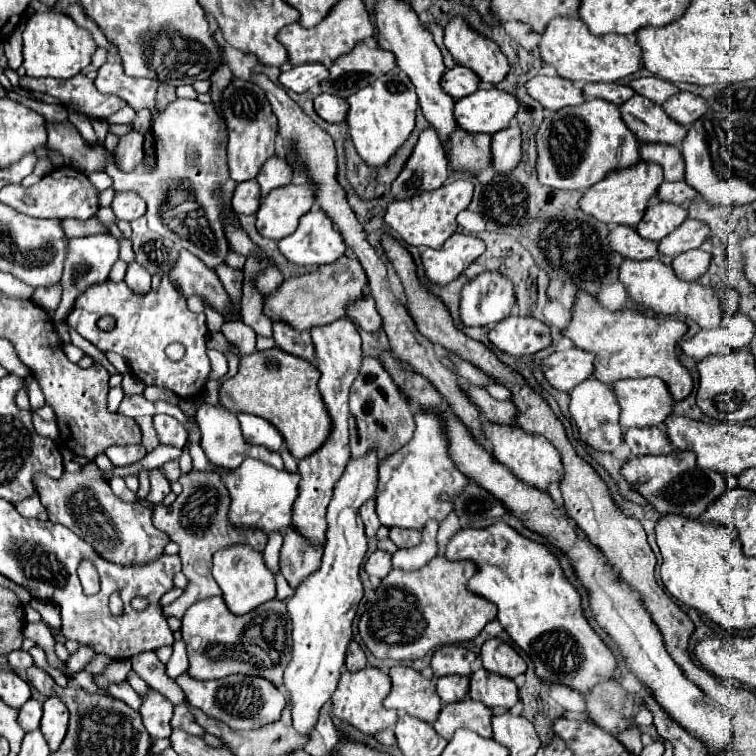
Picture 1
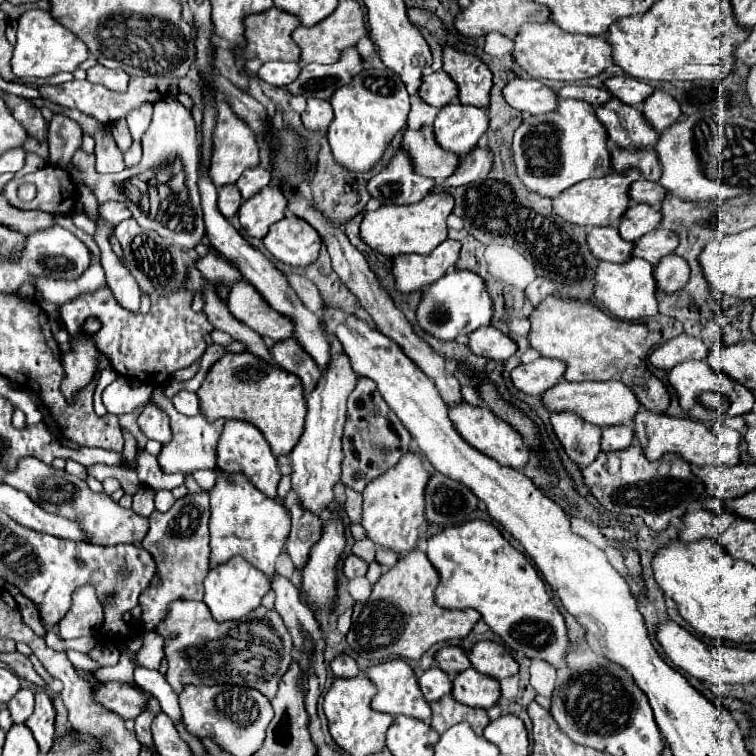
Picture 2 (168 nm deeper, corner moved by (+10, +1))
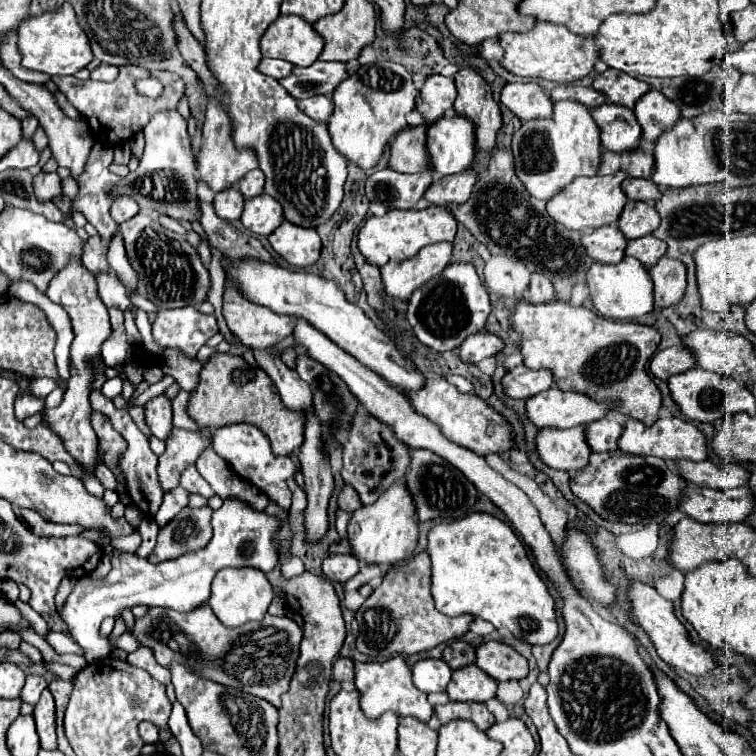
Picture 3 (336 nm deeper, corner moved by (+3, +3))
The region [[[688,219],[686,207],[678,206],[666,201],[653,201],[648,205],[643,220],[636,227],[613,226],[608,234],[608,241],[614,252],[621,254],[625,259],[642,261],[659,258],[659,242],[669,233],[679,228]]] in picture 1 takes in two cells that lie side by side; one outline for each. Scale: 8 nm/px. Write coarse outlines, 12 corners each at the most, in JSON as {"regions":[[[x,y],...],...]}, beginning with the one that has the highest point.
{"regions":[[[666,201],[648,205],[636,226],[659,243],[687,219],[686,207]],[[613,226],[608,241],[625,259],[659,258],[659,243],[636,227]]]}

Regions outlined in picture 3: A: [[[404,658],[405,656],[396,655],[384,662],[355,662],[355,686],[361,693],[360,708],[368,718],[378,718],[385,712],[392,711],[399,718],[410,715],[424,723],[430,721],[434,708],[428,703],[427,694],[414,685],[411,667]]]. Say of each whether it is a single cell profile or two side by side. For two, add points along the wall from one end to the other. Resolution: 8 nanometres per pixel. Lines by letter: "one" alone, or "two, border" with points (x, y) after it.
A: one

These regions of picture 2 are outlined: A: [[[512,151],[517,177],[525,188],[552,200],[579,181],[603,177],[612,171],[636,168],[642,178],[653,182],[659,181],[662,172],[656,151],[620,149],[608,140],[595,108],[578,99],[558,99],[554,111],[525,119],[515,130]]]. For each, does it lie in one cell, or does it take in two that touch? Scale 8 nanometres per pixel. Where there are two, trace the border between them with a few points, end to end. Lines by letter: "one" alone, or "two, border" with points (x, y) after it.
A: two, border (608, 140), (605, 145), (613, 170)

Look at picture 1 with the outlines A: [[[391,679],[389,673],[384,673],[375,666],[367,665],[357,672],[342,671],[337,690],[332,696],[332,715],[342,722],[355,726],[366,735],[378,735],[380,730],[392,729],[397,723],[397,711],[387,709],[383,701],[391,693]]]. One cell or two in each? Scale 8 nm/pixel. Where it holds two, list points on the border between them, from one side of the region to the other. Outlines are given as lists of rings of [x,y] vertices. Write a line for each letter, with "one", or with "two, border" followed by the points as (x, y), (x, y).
A: one

